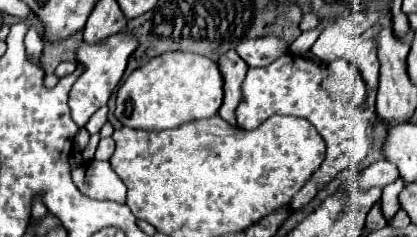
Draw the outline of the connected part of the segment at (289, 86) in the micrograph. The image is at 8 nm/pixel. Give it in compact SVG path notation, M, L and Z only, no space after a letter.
M284 53L276 61L272 61L272 65L248 69L246 79L242 83L242 99L234 113L238 127L244 127L244 129L256 129L262 121L266 121L272 115L292 115L292 117L308 119L324 137L328 147L326 159L320 165L320 169L314 173L314 177L304 185L304 189L292 199L292 205L290 205L292 209L300 209L302 205L312 201L318 189L324 183L330 183L336 177L336 173L340 173L342 169L346 167L364 169L372 161L382 159L380 137L384 133L382 131L384 127L376 113L376 103L372 93L368 95L368 101L364 103L364 107L342 105L338 101L332 101L320 87L324 77L326 77L326 69L322 69L320 65L310 63L302 55L292 53L290 57L288 53Z

